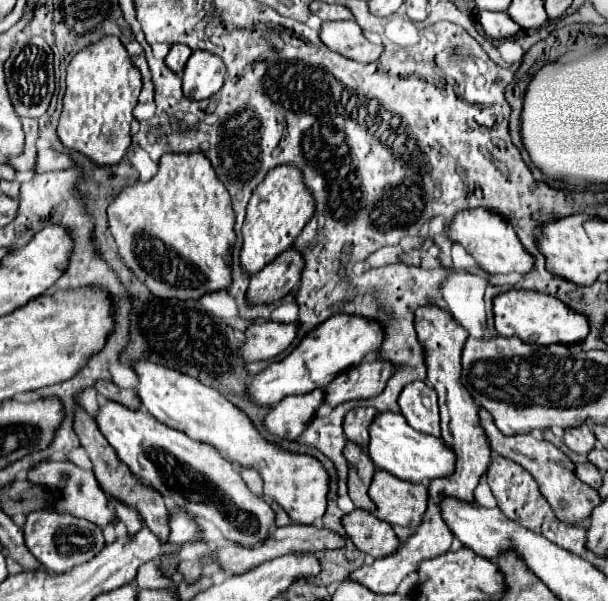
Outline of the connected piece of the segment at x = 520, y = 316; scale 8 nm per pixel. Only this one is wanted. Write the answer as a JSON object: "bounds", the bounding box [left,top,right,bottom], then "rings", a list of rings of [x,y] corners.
{"bounds":[493,289,589,345],"rings":[[[513,289],[501,293],[493,301],[493,311],[495,311],[495,329],[499,335],[519,337],[521,341],[533,345],[551,345],[551,343],[573,345],[573,343],[581,343],[589,333],[589,319],[583,313],[577,313],[575,309],[567,307],[557,297],[539,291]]]}

